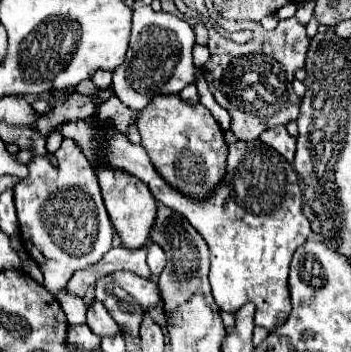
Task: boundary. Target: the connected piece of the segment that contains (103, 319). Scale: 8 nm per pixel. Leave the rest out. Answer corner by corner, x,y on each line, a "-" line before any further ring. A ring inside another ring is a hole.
97,300
91,304
87,310
87,326
97,334
97,336
115,336
121,334
121,328
115,324
115,320
109,316
103,304
97,304

